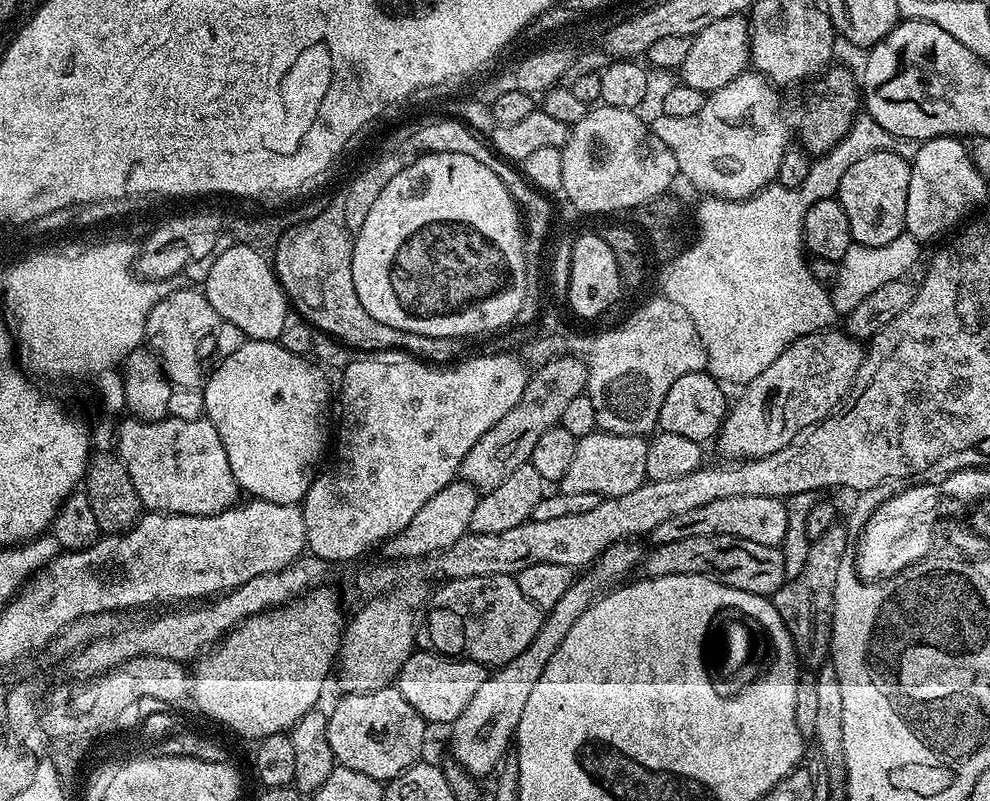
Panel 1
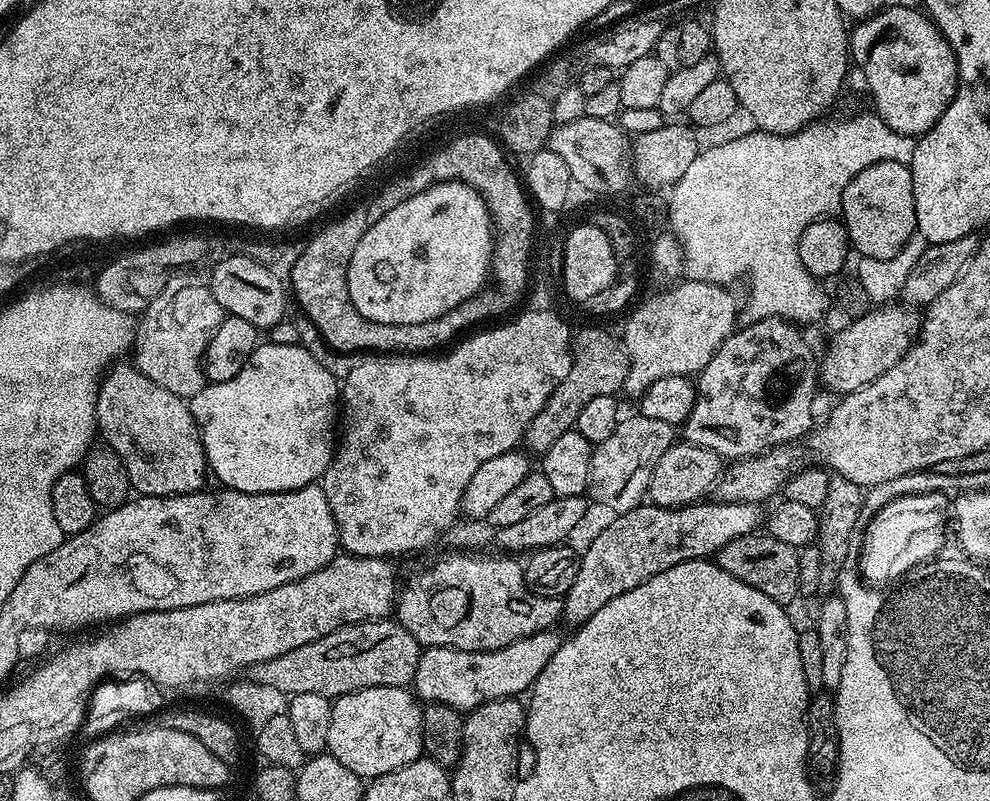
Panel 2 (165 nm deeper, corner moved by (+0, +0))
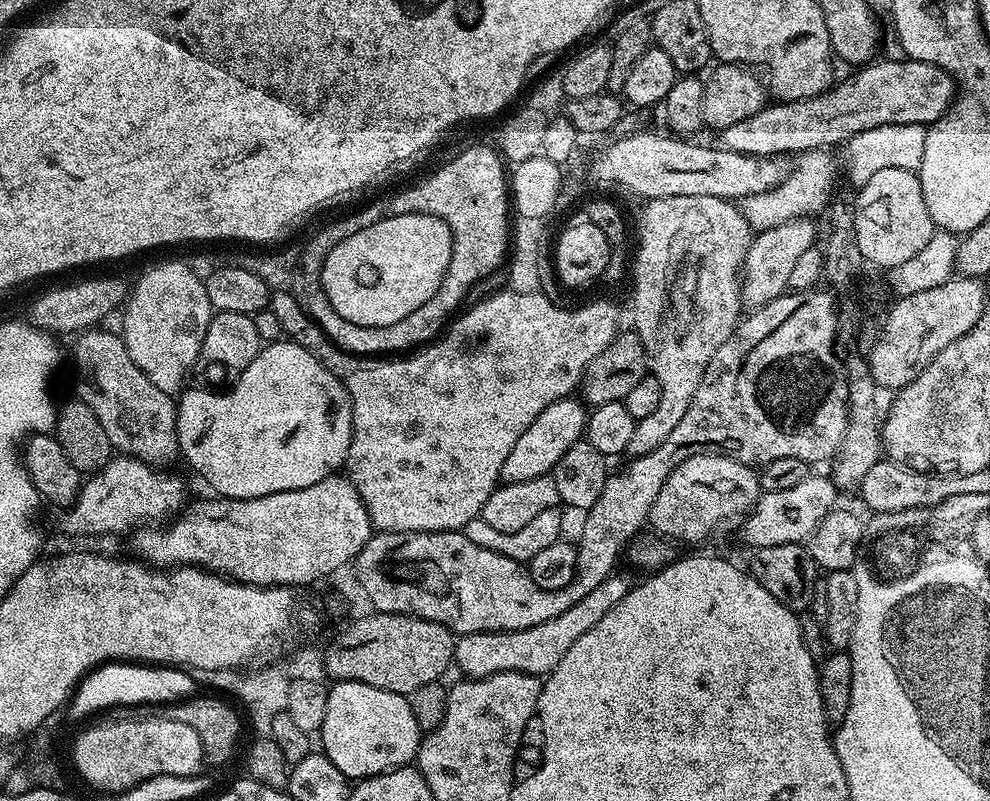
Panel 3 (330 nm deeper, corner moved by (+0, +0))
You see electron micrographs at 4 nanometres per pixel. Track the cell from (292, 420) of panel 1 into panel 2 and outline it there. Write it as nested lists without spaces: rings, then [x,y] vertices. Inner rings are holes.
[[[267,342],[257,343],[252,357],[230,378],[230,382],[218,382],[217,384],[205,383],[204,389],[196,396],[191,397],[190,407],[196,424],[200,428],[200,437],[204,443],[204,453],[208,459],[208,467],[213,477],[217,476],[219,482],[225,488],[233,488],[236,492],[289,492],[298,490],[307,484],[315,484],[324,475],[328,464],[334,455],[334,437],[338,432],[338,381],[336,377],[314,358],[301,344],[294,346],[278,346]]]

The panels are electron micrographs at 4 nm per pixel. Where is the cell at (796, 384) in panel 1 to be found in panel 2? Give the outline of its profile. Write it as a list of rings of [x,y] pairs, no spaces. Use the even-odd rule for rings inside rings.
[[[876,306],[865,316],[852,320],[828,344],[828,353],[818,364],[818,380],[832,392],[847,394],[856,392],[862,386],[874,382],[894,362],[898,362],[908,352],[912,341],[920,334],[922,316],[919,311],[908,306]]]

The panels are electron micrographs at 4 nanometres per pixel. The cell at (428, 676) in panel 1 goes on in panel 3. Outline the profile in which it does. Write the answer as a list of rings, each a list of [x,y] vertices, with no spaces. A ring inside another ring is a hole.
[[[613,574],[606,582],[599,584],[586,598],[581,598],[575,606],[570,606],[558,618],[550,618],[550,622],[538,622],[538,626],[530,626],[526,630],[513,632],[466,632],[455,637],[452,646],[452,659],[455,667],[461,668],[463,675],[470,680],[481,680],[499,672],[521,672],[541,678],[547,677],[566,658],[570,646],[586,634],[586,630],[594,630],[622,598],[626,598],[630,581],[621,574]]]

